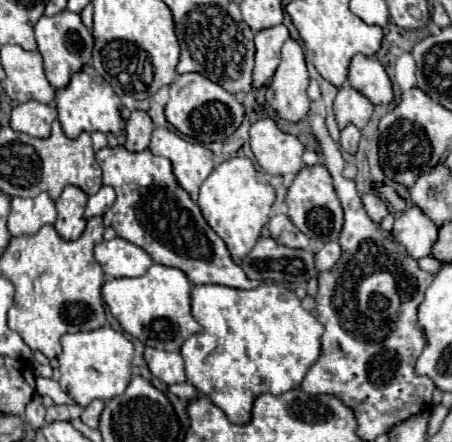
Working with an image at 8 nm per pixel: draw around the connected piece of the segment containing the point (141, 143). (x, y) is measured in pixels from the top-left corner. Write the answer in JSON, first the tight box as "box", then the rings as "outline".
{"box":[126,111,154,151],"outline":[[[134,111],[128,119],[126,127],[126,149],[128,151],[144,151],[148,149],[154,125],[152,119],[144,111]]]}

